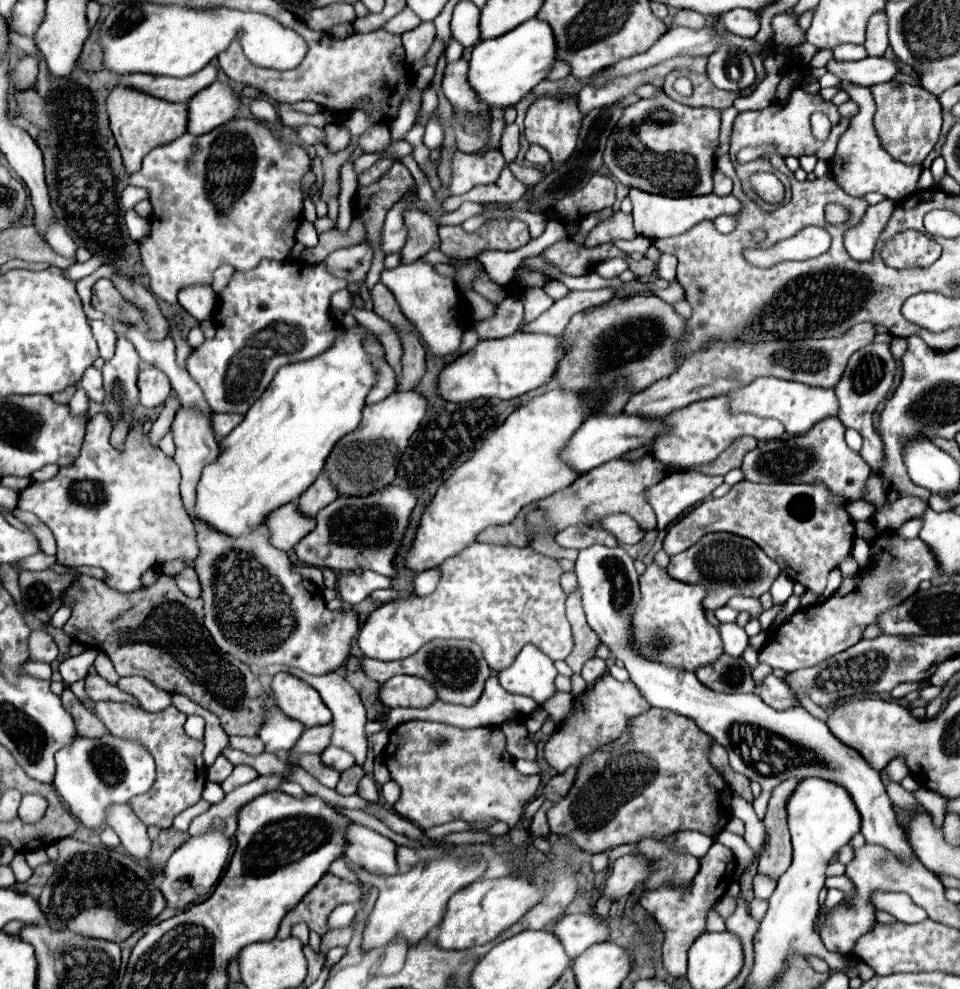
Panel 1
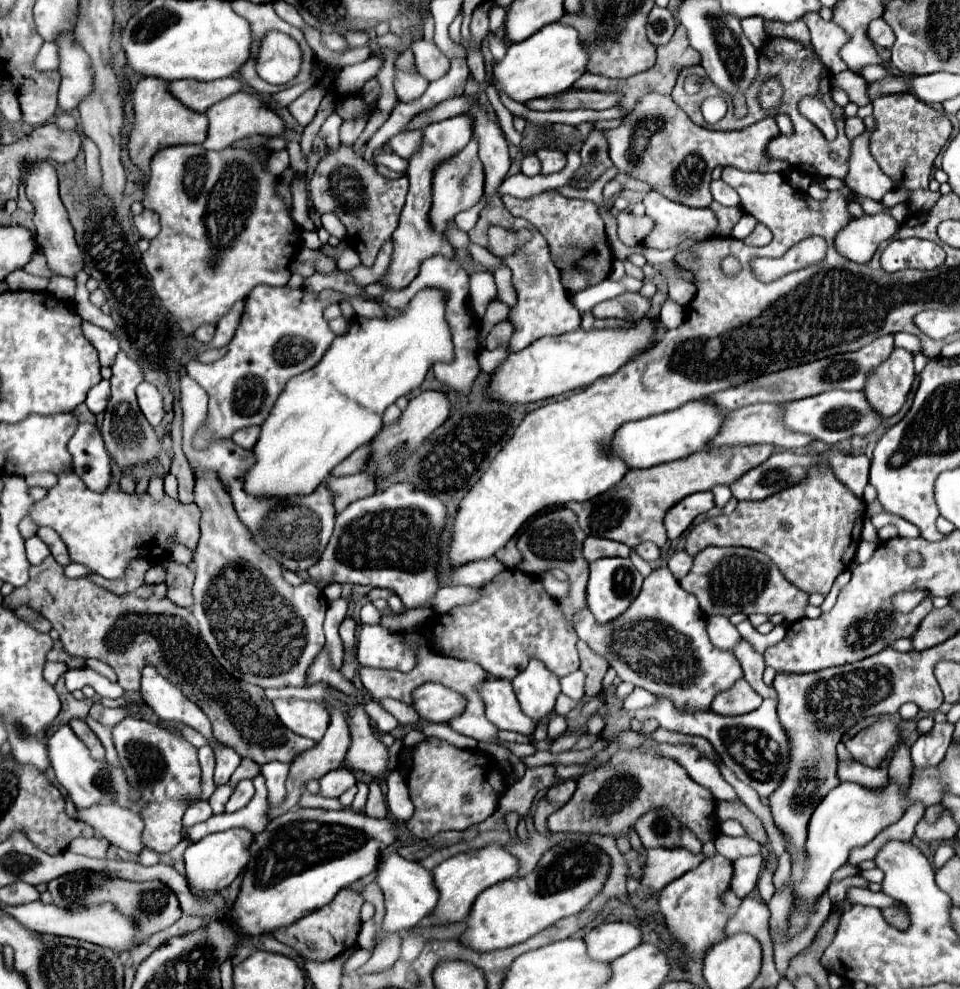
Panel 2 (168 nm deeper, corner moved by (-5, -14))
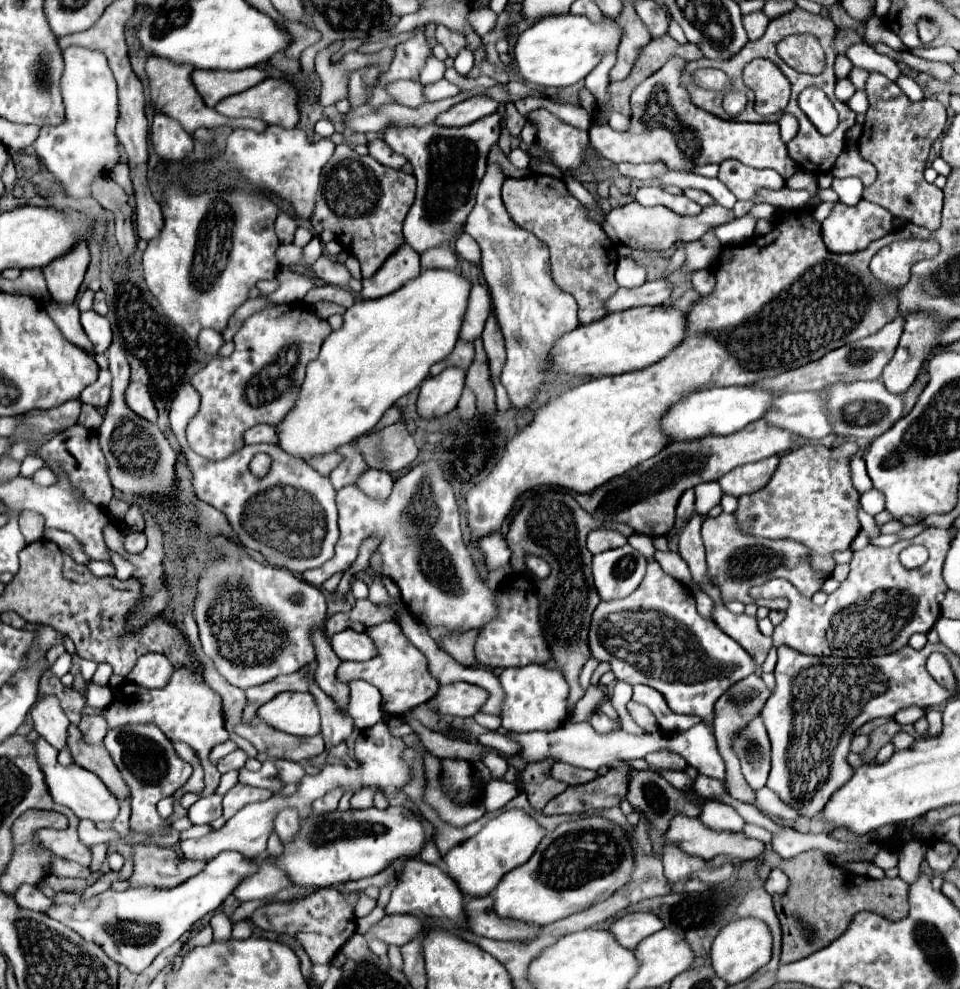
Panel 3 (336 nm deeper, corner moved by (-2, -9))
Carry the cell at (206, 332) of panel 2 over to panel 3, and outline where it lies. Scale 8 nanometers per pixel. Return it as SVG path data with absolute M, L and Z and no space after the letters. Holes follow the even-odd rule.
M204 329L198 337L198 347L208 355L218 355L218 349L224 345L224 339L214 329Z

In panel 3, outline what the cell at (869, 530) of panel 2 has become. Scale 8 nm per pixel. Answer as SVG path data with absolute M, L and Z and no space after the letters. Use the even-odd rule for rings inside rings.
M876 489L874 491L868 491L866 495L862 493L860 495L860 503L862 503L864 511L870 513L870 515L878 515L880 511L884 511L884 497Z

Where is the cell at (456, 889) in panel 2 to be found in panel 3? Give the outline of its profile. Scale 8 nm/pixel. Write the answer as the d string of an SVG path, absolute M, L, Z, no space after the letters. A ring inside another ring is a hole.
M522 809L502 811L500 815L490 819L478 835L464 841L462 845L456 845L454 849L450 849L448 855L444 855L446 873L454 877L454 881L458 881L464 895L484 897L486 893L492 893L496 889L496 885L508 871L524 865L534 855L544 835L546 829L530 813Z

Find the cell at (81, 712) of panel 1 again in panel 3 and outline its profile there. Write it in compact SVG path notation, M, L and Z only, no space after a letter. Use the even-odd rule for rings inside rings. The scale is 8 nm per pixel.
M70 725L68 727L68 747L72 751L74 763L96 773L118 801L130 797L130 789L124 783L118 767L114 765L104 745L86 745L86 741L82 741L82 733L78 733L78 727Z

